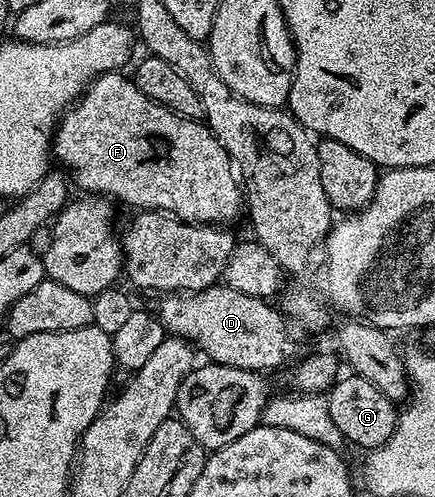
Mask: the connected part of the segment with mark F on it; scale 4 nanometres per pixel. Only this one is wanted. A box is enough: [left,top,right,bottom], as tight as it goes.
[51,72,243,224]

